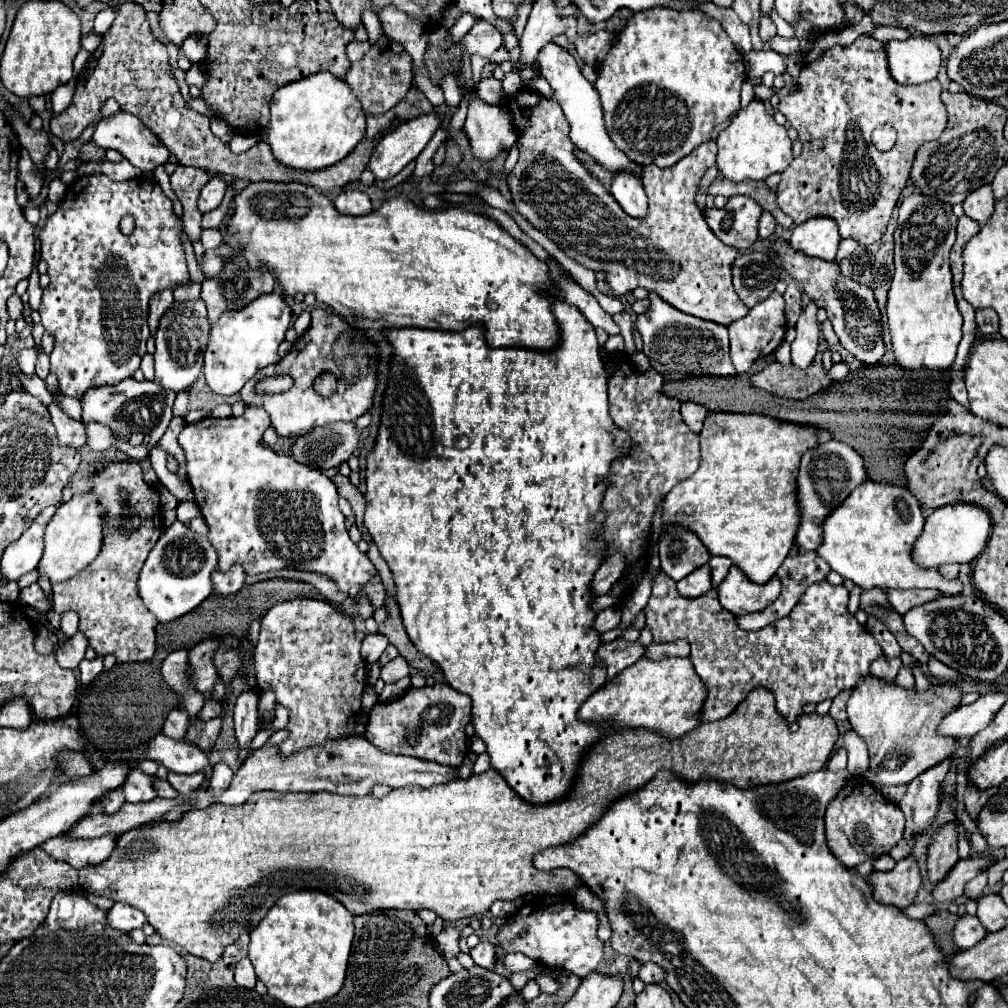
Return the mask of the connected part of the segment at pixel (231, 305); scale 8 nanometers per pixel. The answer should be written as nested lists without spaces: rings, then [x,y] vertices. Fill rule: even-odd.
[[[232,260],[224,272],[202,284],[202,300],[208,308],[208,322],[216,324],[224,312],[234,312],[248,306],[262,294],[270,294],[276,288],[272,276],[256,276],[244,260]]]

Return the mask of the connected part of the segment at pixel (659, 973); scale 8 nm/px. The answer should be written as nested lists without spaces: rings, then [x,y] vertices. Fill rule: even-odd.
[[[646,962],[646,964],[642,964],[638,978],[640,978],[644,984],[648,984],[648,982],[652,982],[652,984],[654,984],[654,982],[656,982],[656,984],[662,984],[662,982],[666,980],[666,970],[664,970],[662,966],[654,964],[654,962]]]

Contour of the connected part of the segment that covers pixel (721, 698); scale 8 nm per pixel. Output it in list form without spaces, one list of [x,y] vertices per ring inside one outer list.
[[[656,570],[654,580],[652,580],[652,596],[644,608],[644,614],[646,614],[646,626],[652,632],[654,644],[688,640],[688,644],[692,648],[690,660],[708,692],[704,704],[696,716],[700,724],[726,718],[748,696],[748,692],[752,692],[758,686],[764,686],[766,690],[770,690],[774,694],[778,712],[782,714],[782,718],[788,724],[792,724],[798,720],[798,716],[802,714],[802,708],[806,704],[812,704],[812,702],[818,704],[828,698],[832,700],[842,690],[856,688],[856,684],[860,680],[868,678],[870,664],[884,656],[884,652],[880,652],[880,646],[876,644],[874,636],[864,626],[860,626],[856,622],[856,618],[852,618],[848,614],[846,606],[848,606],[848,590],[844,586],[832,586],[830,582],[822,580],[820,584],[812,584],[812,588],[808,588],[806,596],[800,598],[800,602],[788,616],[784,616],[756,632],[748,632],[738,626],[734,614],[730,614],[726,608],[722,608],[722,604],[718,602],[718,592],[714,588],[698,598],[684,598],[678,594],[676,582],[672,578],[664,576],[662,570]]]

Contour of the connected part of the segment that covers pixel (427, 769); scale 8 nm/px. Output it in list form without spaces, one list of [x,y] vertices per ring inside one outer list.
[[[350,736],[348,740],[340,740],[340,744],[328,744],[328,748],[308,748],[308,752],[298,752],[292,760],[280,760],[276,756],[276,746],[264,744],[262,748],[250,752],[250,756],[242,762],[236,772],[230,788],[222,796],[204,794],[196,804],[188,804],[188,808],[180,808],[180,812],[170,812],[160,820],[178,820],[184,812],[192,808],[206,808],[214,802],[222,804],[242,804],[256,790],[276,790],[276,792],[334,792],[334,794],[370,794],[374,784],[388,784],[392,788],[398,786],[414,786],[428,790],[432,786],[448,784],[460,780],[456,768],[448,768],[436,762],[418,760],[410,756],[394,756],[384,754],[374,748],[364,736]]]

